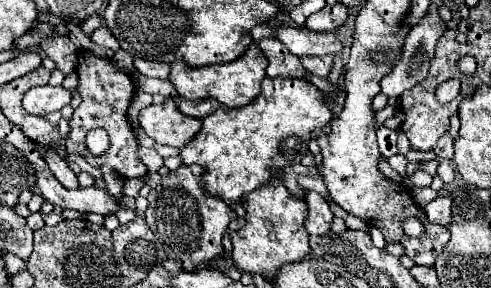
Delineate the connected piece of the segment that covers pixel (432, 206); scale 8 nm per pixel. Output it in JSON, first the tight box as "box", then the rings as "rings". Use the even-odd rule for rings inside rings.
{"box":[424,196,453,225],"rings":[[[439,196],[432,201],[432,203],[428,203],[426,207],[424,207],[424,211],[426,211],[426,215],[428,215],[428,219],[432,221],[432,223],[440,223],[440,225],[448,225],[451,222],[451,206],[452,206],[453,198],[450,196]]]}

